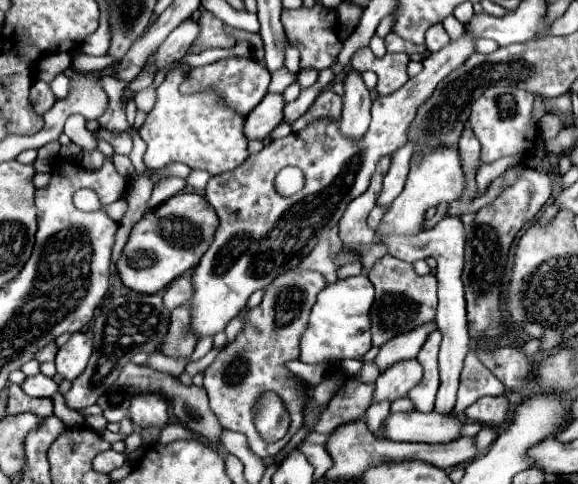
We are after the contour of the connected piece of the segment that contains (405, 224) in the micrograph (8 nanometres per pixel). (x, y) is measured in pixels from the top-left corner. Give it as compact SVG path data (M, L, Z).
M430 147L420 163L412 163L404 191L392 201L386 215L382 217L374 243L382 243L390 235L418 235L424 231L424 213L440 203L456 201L464 189L464 171L460 167L458 149L454 147Z

